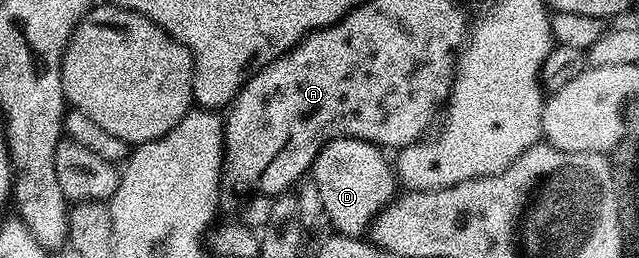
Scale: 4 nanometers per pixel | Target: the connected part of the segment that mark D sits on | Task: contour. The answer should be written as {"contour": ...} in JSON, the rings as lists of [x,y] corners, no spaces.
{"contour":[[[334,138],[316,156],[312,179],[322,201],[322,210],[337,233],[365,235],[374,217],[394,201],[396,174],[382,154],[385,153],[372,142],[359,138]]]}

